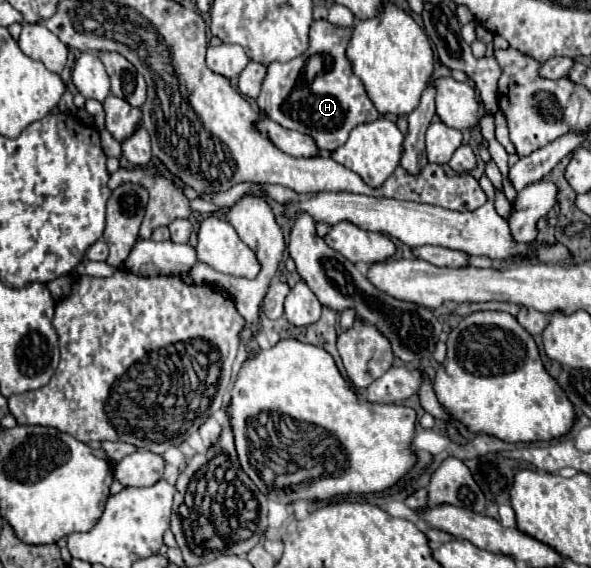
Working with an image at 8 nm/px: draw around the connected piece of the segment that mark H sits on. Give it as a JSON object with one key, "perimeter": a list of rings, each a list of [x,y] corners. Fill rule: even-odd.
{"perimeter":[[[316,20],[310,26],[308,50],[302,56],[298,56],[286,64],[280,64],[280,62],[268,64],[260,94],[256,98],[258,108],[266,116],[270,116],[274,122],[278,122],[280,126],[284,126],[288,130],[310,134],[316,140],[320,150],[330,150],[330,152],[336,150],[338,146],[342,146],[348,140],[348,134],[354,126],[380,118],[378,110],[374,108],[374,104],[370,102],[370,98],[364,90],[364,84],[354,76],[352,66],[346,60],[346,44],[350,40],[350,34],[352,34],[352,28],[340,28],[340,26],[332,26],[328,20]],[[312,54],[334,56],[334,68],[324,70],[310,82],[306,100],[300,100],[300,94],[296,94],[292,100],[292,92],[300,82],[304,64]]]}

